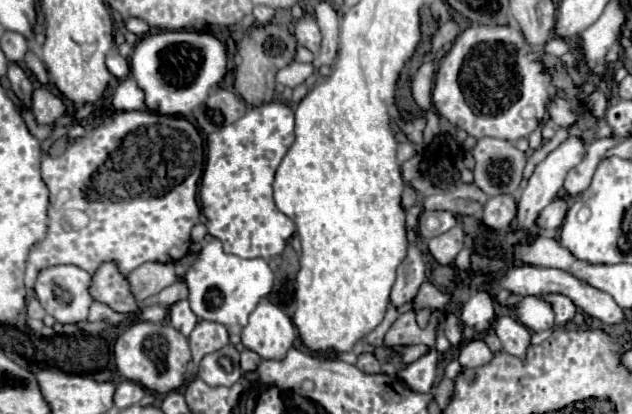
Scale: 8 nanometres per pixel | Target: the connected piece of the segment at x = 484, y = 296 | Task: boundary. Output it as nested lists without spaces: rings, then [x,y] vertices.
[[[477,292],[469,302],[461,308],[461,322],[471,326],[477,332],[485,332],[489,328],[489,320],[493,318],[493,298],[489,292]]]

